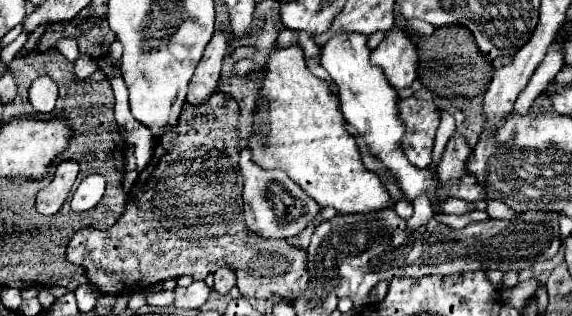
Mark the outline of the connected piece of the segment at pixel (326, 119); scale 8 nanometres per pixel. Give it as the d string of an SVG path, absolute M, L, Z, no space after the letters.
M278 44L272 46L266 66L264 66L262 98L266 100L268 110L270 110L268 144L260 144L260 140L256 140L256 130L248 140L248 148L250 148L252 160L256 164L260 164L262 168L284 170L322 208L332 206L340 214L368 214L368 212L392 206L392 200L390 200L386 188L382 186L380 178L374 172L368 172L364 168L364 164L360 162L360 152L356 148L356 140L350 134L346 134L346 130L344 130L340 100L328 92L328 86L324 84L324 80L320 80L320 78L312 76L312 72L308 72L308 66L304 60L304 50L298 44L292 44L288 48L282 48Z

